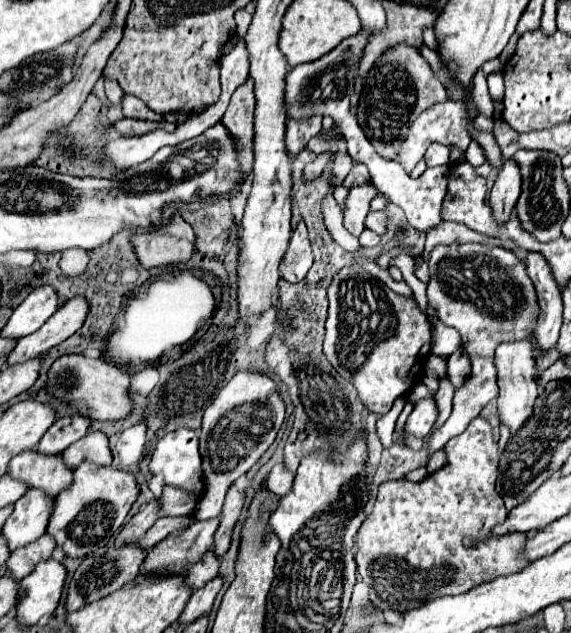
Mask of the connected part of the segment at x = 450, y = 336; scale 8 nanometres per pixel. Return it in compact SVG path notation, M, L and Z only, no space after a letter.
M435 321L431 331L433 331L433 337L431 337L431 353L433 355L447 357L449 353L453 353L455 349L461 347L461 337L459 337L457 329L449 329L441 321Z

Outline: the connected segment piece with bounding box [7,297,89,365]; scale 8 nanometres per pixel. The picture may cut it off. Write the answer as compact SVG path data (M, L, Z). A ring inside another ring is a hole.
M73 297L65 301L57 313L45 321L41 329L17 341L17 347L9 355L7 363L23 363L37 355L45 355L51 347L63 343L67 337L77 333L89 313L89 301L85 297Z

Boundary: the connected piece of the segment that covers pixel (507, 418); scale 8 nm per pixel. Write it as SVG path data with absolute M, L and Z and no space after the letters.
M521 339L521 341L511 341L511 343L501 343L495 349L495 367L497 367L497 385L499 385L499 395L497 395L497 409L499 409L499 419L503 425L515 433L523 421L531 415L533 403L539 395L539 387L535 381L535 361L531 357L531 339Z

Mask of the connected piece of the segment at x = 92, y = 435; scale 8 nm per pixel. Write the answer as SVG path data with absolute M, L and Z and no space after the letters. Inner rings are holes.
M89 431L83 439L75 441L61 453L63 461L75 469L83 461L91 461L95 465L111 465L113 455L109 449L109 437L103 431Z

